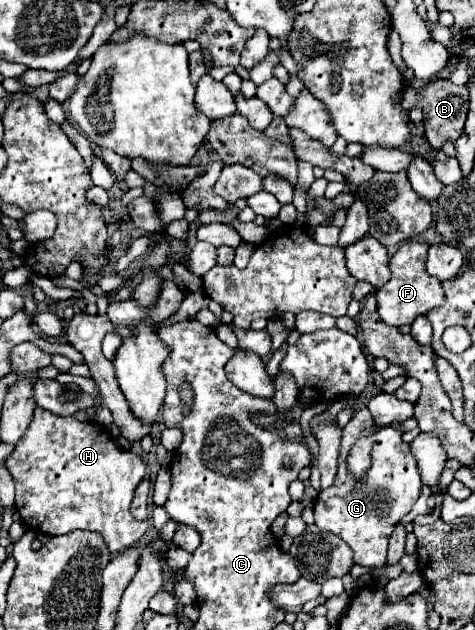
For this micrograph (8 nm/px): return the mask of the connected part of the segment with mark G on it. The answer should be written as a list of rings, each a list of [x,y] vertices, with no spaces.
[[[366,408],[354,412],[352,420],[342,430],[340,440],[340,458],[338,458],[338,474],[330,488],[322,490],[314,502],[314,524],[320,530],[332,532],[340,536],[352,550],[354,562],[368,568],[380,568],[386,564],[386,546],[388,534],[392,534],[392,526],[400,522],[414,506],[420,496],[420,472],[418,464],[410,452],[410,446],[402,440],[402,432],[394,426],[386,426],[378,430],[376,442],[372,446],[372,466],[364,478],[364,482],[356,482],[346,472],[346,456],[352,442],[374,430],[374,420]]]

